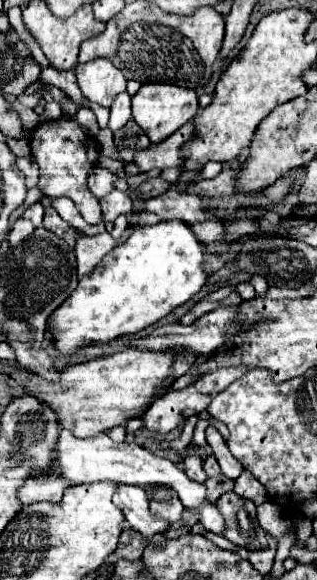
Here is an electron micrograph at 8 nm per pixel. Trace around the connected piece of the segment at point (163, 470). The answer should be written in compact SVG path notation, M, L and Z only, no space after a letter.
M62 430L60 438L58 438L58 450L56 450L52 470L58 472L64 480L68 480L74 486L88 484L88 482L102 482L102 480L110 480L116 484L136 484L142 488L150 486L150 484L166 484L178 492L184 508L200 510L200 522L204 524L204 528L208 532L222 536L224 526L222 526L222 516L218 514L218 508L214 504L204 502L206 486L198 484L198 482L190 482L190 478L186 478L184 470L180 470L176 464L172 464L166 458L154 456L150 450L146 450L138 444L128 444L128 442L118 444L118 442L112 442L106 434L98 434L92 438L76 438L68 430Z

